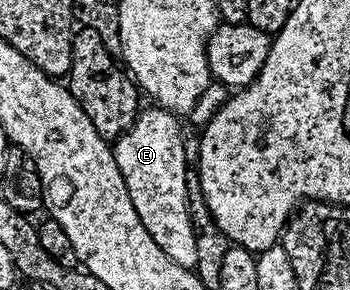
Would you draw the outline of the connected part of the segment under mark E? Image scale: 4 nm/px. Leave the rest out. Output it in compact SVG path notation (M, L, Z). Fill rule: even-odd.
M157 106L143 107L138 117L132 122L127 132L113 141L112 151L116 166L128 186L128 194L132 198L132 206L136 206L136 214L140 214L140 222L144 222L144 230L152 234L152 242L172 258L180 266L193 270L196 266L196 229L190 220L190 202L186 199L186 144L182 141L182 128L178 125L179 117L167 108Z

